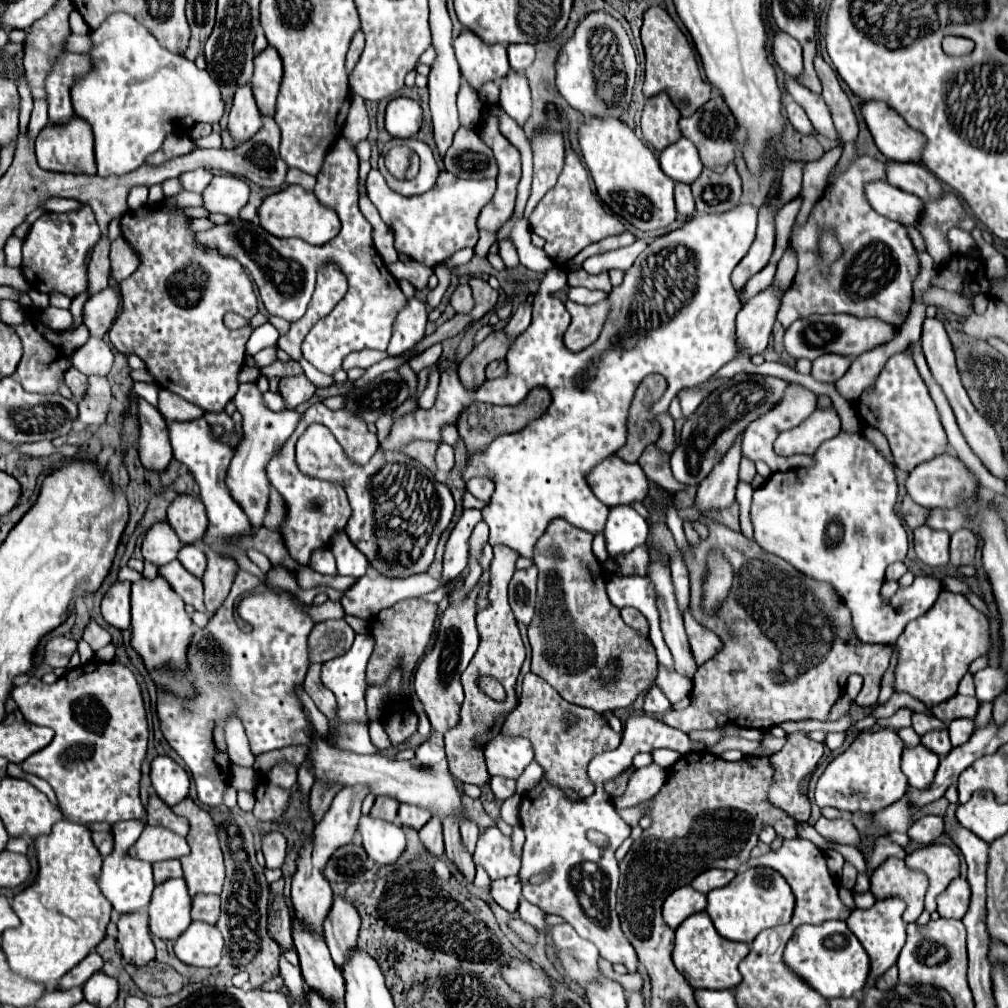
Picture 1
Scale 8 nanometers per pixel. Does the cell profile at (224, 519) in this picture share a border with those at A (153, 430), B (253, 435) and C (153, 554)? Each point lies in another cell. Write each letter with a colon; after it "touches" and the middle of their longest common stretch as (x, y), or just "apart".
A: touches (169, 442)
B: touches (231, 494)
C: apart

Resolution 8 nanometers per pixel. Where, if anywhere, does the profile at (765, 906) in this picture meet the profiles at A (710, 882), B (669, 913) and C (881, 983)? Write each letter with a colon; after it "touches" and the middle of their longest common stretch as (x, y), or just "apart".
A: touches (723, 886)
B: touches (706, 901)
C: apart

